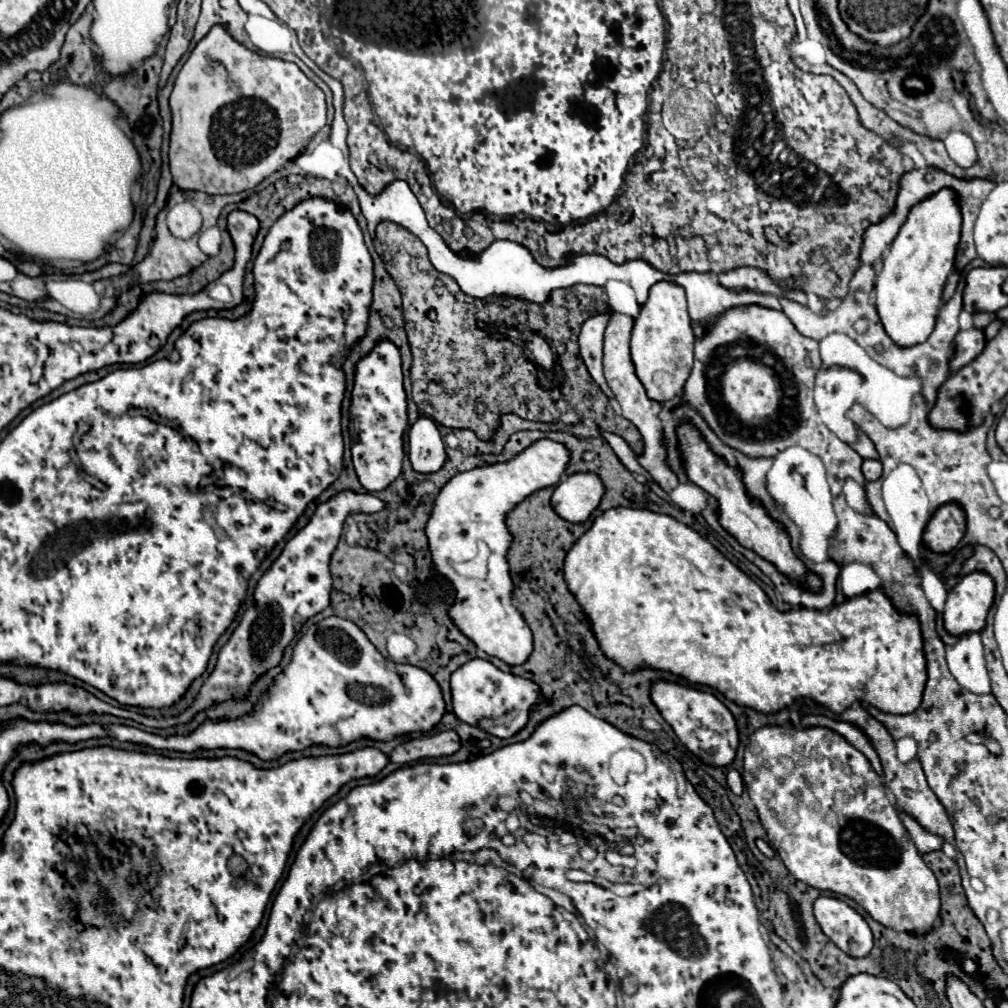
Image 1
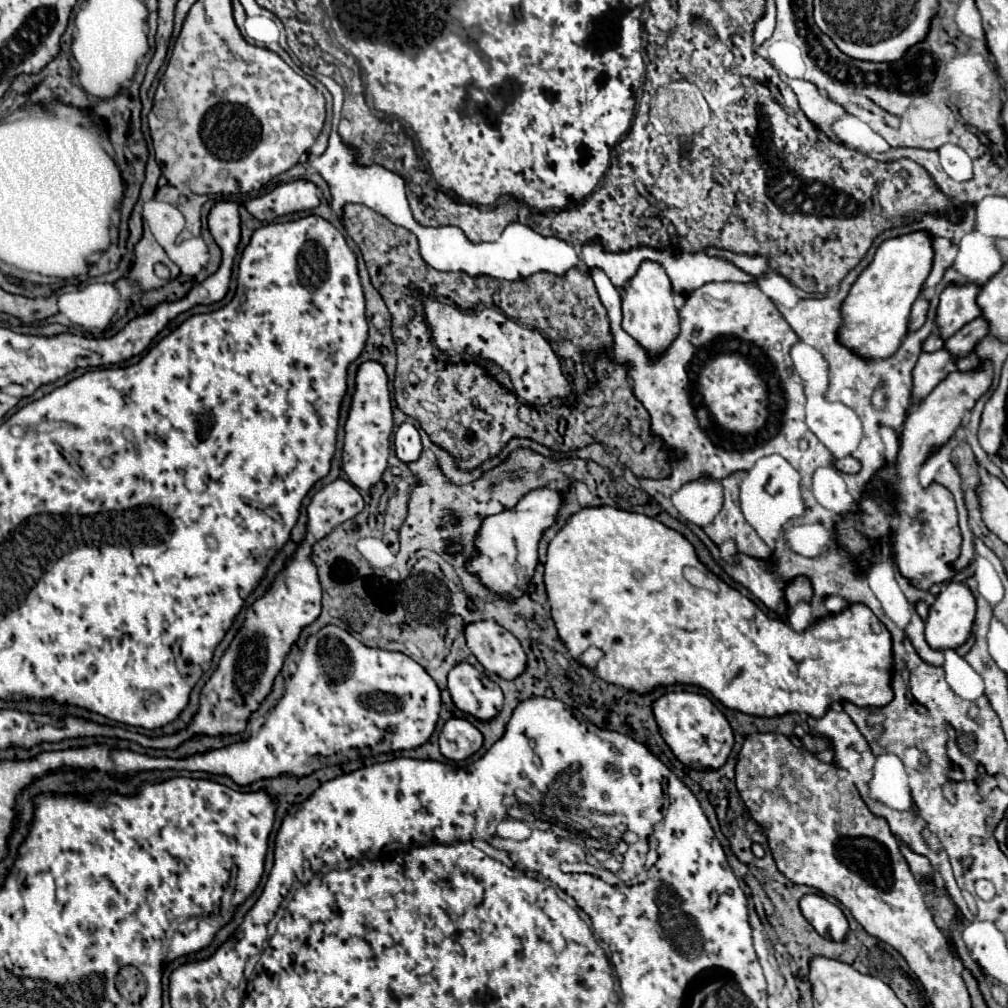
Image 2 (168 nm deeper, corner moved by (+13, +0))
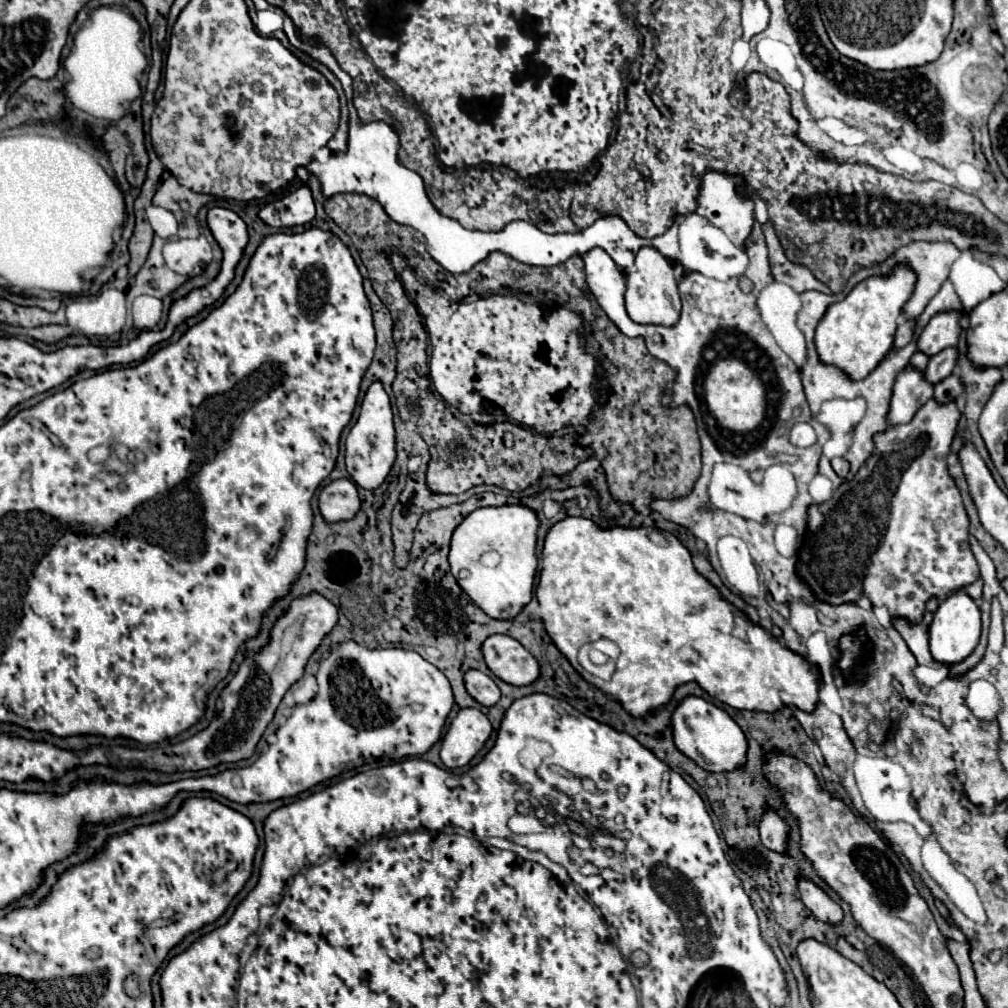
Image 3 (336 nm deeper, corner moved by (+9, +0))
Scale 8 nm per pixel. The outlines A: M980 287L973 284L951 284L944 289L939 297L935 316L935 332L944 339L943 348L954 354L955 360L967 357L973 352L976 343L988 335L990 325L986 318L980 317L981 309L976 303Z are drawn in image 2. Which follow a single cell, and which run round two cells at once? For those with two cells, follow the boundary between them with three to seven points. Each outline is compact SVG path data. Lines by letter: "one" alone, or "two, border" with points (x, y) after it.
A: two, border (979, 317), (976, 316), (944, 340)

